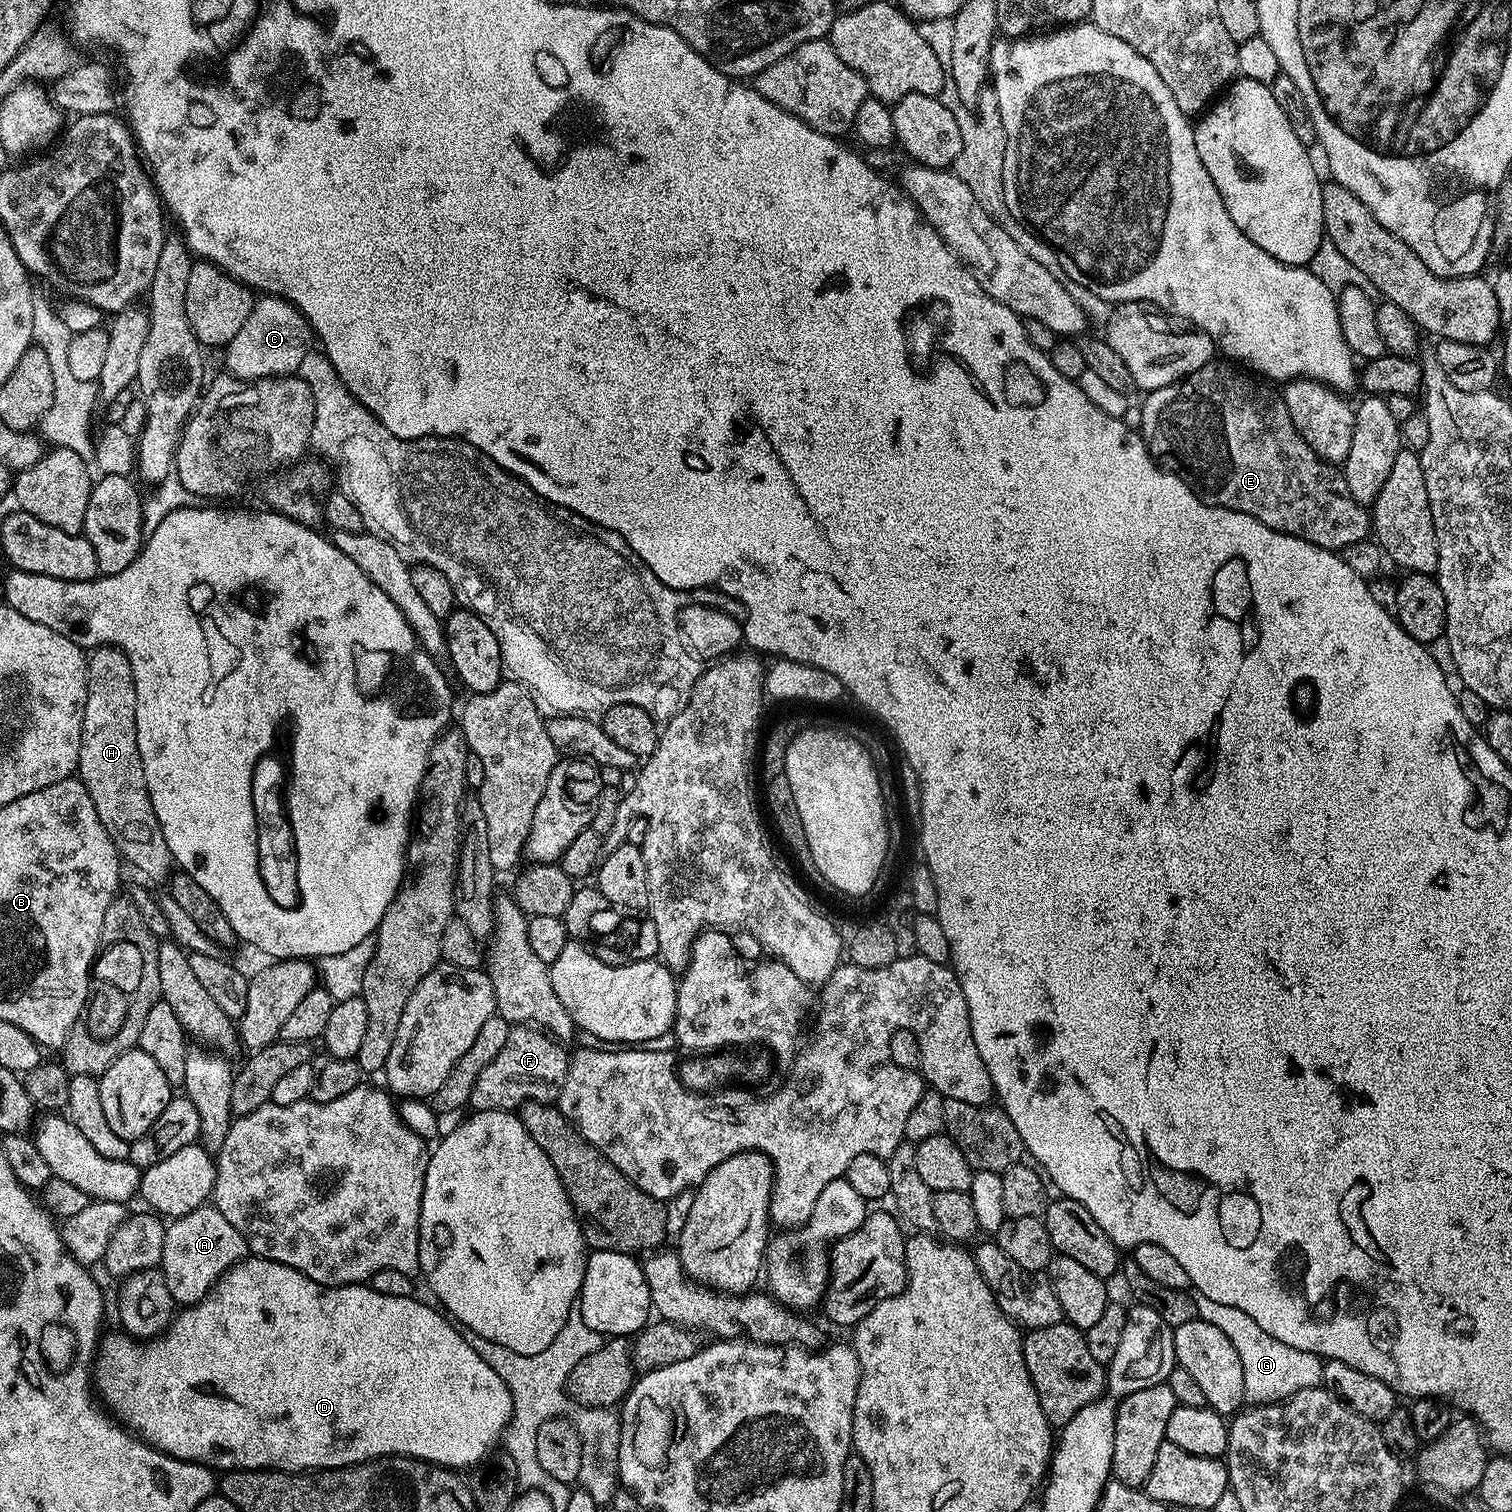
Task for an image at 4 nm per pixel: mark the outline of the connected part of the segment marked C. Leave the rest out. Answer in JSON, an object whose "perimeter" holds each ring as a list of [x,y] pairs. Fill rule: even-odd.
{"perimeter":[[[261,295],[255,301],[250,310],[250,318],[242,322],[242,330],[234,334],[234,338],[223,349],[224,364],[229,373],[237,380],[265,380],[267,376],[291,376],[299,373],[302,366],[302,358],[313,347],[314,333],[308,320],[288,300],[282,300],[279,296]]]}

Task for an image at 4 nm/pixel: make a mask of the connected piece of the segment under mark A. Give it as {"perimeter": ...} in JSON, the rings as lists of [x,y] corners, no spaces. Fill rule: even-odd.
{"perimeter":[[[203,1206],[173,1219],[165,1227],[165,1241],[158,1267],[166,1278],[173,1301],[180,1306],[191,1306],[215,1288],[225,1270],[239,1264],[248,1255],[248,1244],[242,1234],[238,1234],[238,1230],[234,1230],[234,1226],[222,1218],[217,1208]]]}

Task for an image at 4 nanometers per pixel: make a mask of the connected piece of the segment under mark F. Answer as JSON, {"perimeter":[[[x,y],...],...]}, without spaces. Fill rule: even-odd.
{"perimeter":[[[513,1027],[509,1031],[505,1046],[498,1052],[498,1056],[478,1074],[474,1090],[471,1091],[469,1105],[479,1112],[513,1111],[521,1104],[529,1103],[531,1100],[535,1103],[551,1103],[555,1101],[559,1097],[561,1086],[565,1082],[569,1061],[567,1053],[564,1054],[561,1048],[563,1047],[555,1039],[535,1027]]]}

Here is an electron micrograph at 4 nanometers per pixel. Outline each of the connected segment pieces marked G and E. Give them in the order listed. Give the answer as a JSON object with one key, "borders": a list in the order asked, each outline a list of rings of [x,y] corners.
{"borders":[[[[1196,1292],[1195,1297],[1197,1317],[1210,1322],[1210,1326],[1218,1326],[1218,1330],[1234,1342],[1234,1350],[1238,1350],[1238,1358],[1242,1358],[1242,1378],[1246,1382],[1244,1399],[1249,1405],[1272,1404],[1298,1394],[1298,1390],[1321,1387],[1324,1379],[1321,1357],[1306,1350],[1294,1350],[1294,1346],[1270,1338],[1270,1334],[1266,1334],[1250,1314],[1238,1310],[1238,1306],[1222,1306],[1222,1302],[1214,1302],[1201,1292]]],[[[1207,364],[1175,380],[1170,386],[1162,386],[1143,397],[1138,431],[1152,459],[1165,472],[1173,472],[1207,504],[1245,512],[1274,530],[1301,536],[1320,548],[1343,550],[1369,539],[1369,509],[1352,497],[1343,471],[1323,460],[1308,445],[1306,438],[1298,434],[1286,410],[1283,395],[1277,389],[1275,392],[1267,388],[1272,386],[1261,382],[1255,375],[1228,364]]]]}

